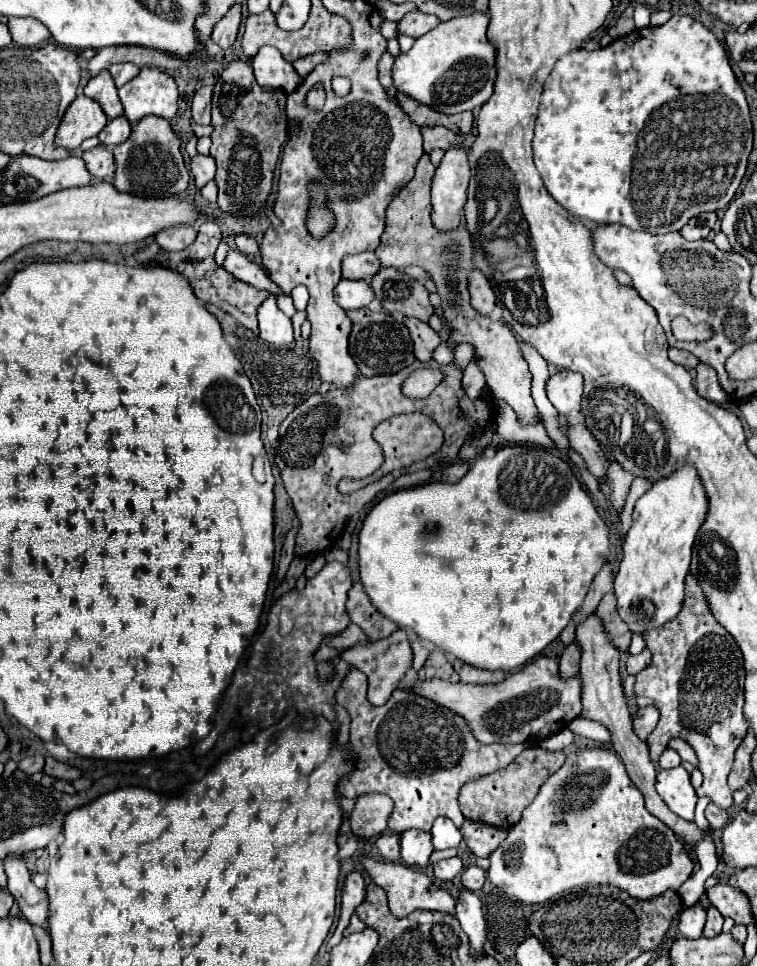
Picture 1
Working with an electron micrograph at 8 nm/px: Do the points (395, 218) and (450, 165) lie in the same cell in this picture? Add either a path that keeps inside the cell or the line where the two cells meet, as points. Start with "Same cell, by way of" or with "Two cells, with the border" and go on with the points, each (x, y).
Two cells, with the border (436, 166), (434, 178), (431, 182), (432, 223), (439, 230), (454, 230), (456, 229), (456, 227), (460, 226), (460, 223), (464, 219)

